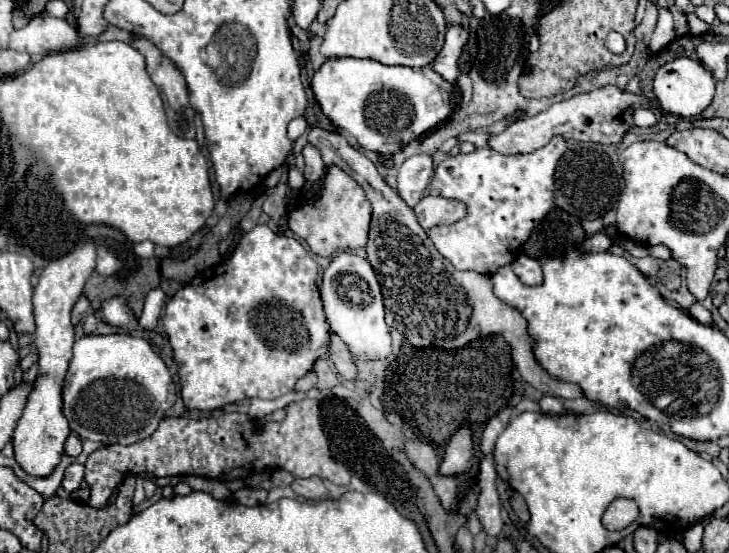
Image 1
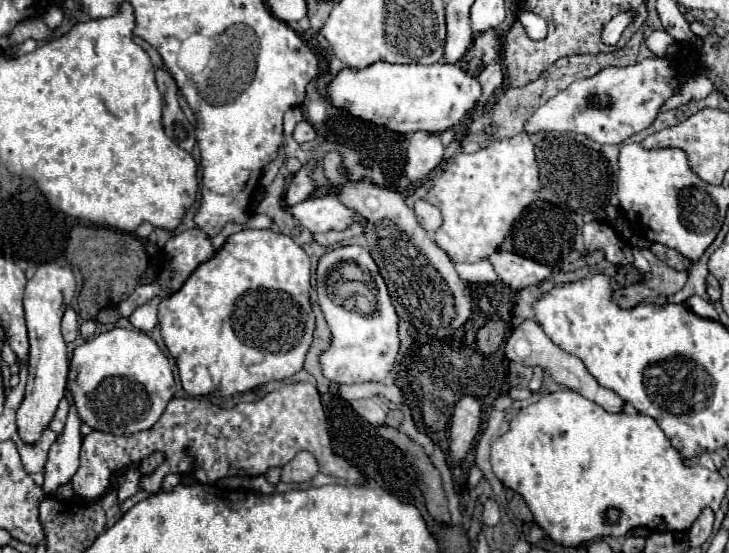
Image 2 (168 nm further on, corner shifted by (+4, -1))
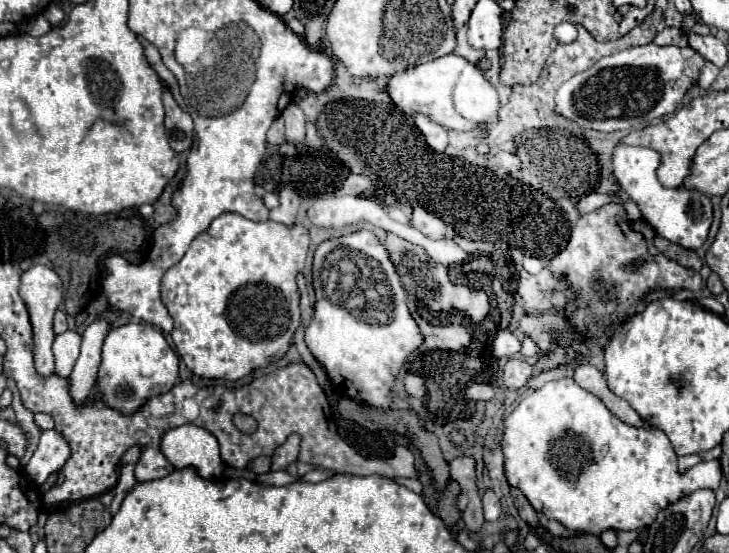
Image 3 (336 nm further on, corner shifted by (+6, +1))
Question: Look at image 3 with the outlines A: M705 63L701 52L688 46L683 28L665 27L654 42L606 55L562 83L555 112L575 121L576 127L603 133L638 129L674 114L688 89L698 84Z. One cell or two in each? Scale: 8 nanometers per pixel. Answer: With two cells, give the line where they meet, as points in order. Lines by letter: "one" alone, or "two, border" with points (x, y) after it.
A: two, border (653, 42), (661, 45), (671, 43), (682, 47), (687, 46)

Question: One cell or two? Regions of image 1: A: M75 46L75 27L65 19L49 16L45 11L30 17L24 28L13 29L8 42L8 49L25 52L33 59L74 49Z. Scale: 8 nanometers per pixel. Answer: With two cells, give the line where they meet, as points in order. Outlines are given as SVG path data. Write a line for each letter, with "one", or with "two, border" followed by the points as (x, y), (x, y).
A: one

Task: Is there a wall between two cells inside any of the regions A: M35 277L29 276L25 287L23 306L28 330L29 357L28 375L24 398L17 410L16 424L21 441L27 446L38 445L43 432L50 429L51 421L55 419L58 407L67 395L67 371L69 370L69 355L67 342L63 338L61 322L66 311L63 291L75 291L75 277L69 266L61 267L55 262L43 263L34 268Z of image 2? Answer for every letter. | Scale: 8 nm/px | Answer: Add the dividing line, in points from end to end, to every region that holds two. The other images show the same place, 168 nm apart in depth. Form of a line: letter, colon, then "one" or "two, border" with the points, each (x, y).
A: one

